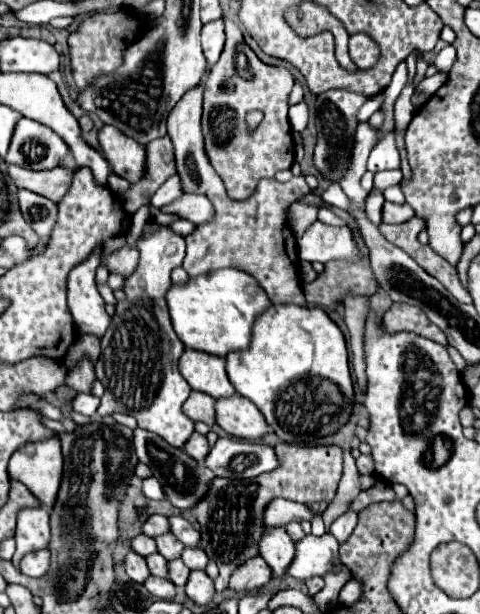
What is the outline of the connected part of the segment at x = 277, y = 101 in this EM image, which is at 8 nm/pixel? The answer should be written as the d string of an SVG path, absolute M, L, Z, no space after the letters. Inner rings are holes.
M225 16L223 22L227 40L219 62L211 66L205 82L201 126L205 152L211 166L223 180L227 194L233 200L245 200L253 194L259 180L273 178L279 170L287 170L295 162L295 142L287 120L287 100L293 88L293 78L283 66L263 64L245 44L235 22ZM249 110L263 112L263 122L253 134L245 132L245 114Z

